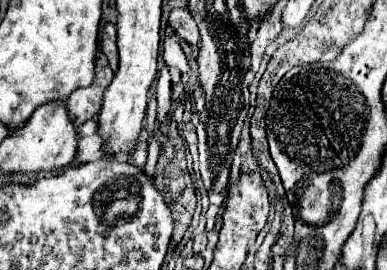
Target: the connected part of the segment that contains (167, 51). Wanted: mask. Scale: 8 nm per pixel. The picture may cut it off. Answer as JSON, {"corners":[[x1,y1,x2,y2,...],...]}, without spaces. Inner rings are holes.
{"corners":[[166,27,166,37,164,37,164,43,162,43,162,57,164,57,164,63,170,71,176,71,180,75,186,75,190,71,186,55,180,47,180,39,170,27]]}

